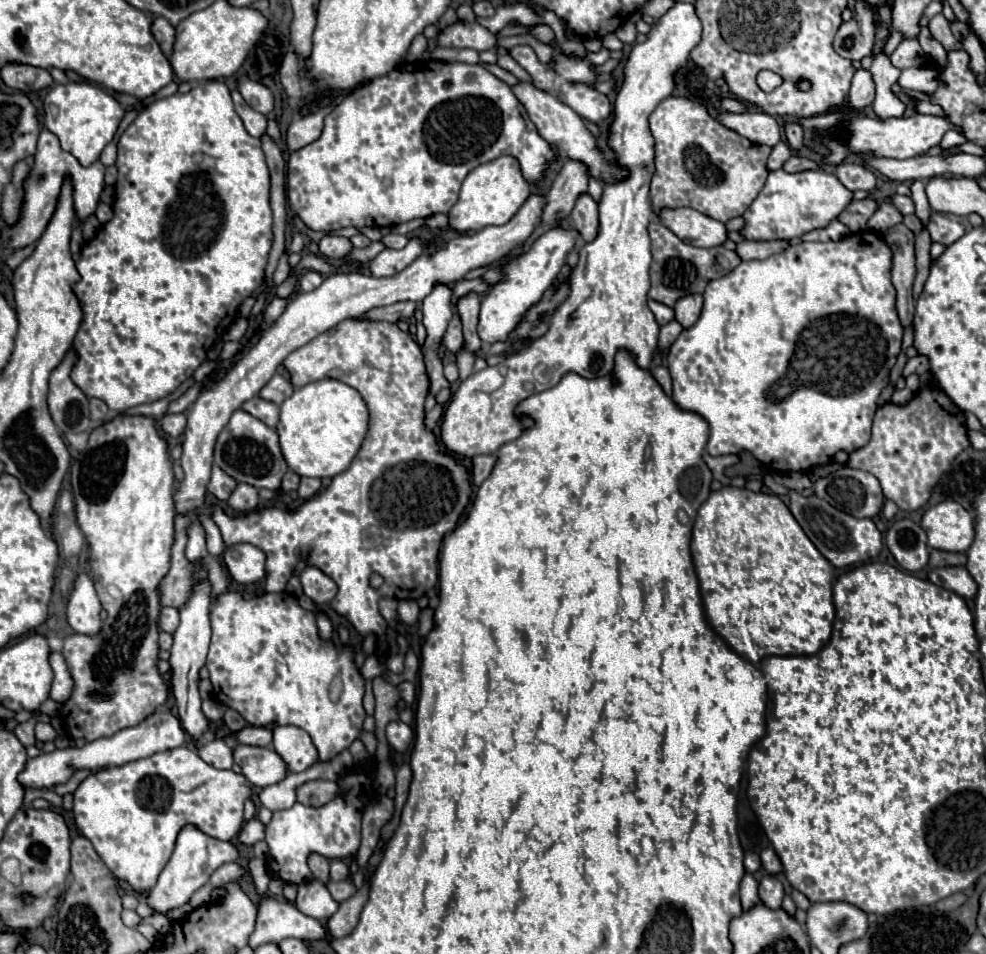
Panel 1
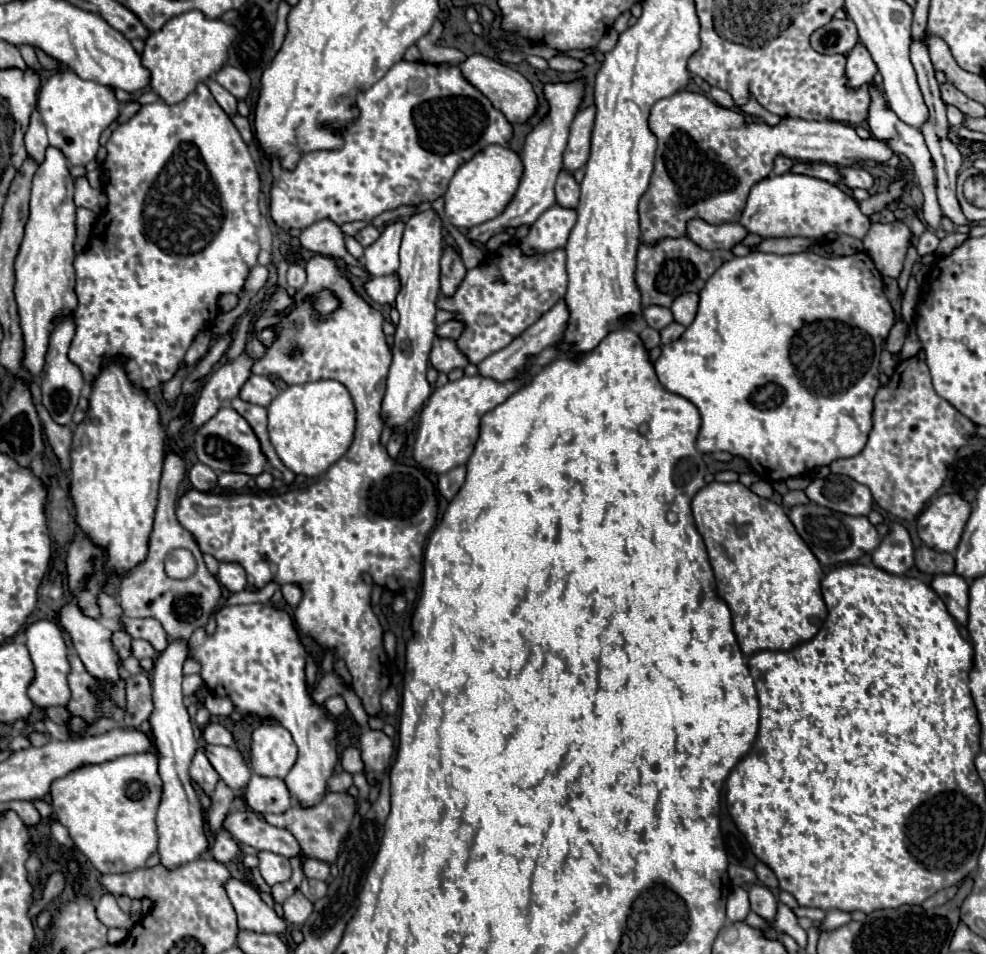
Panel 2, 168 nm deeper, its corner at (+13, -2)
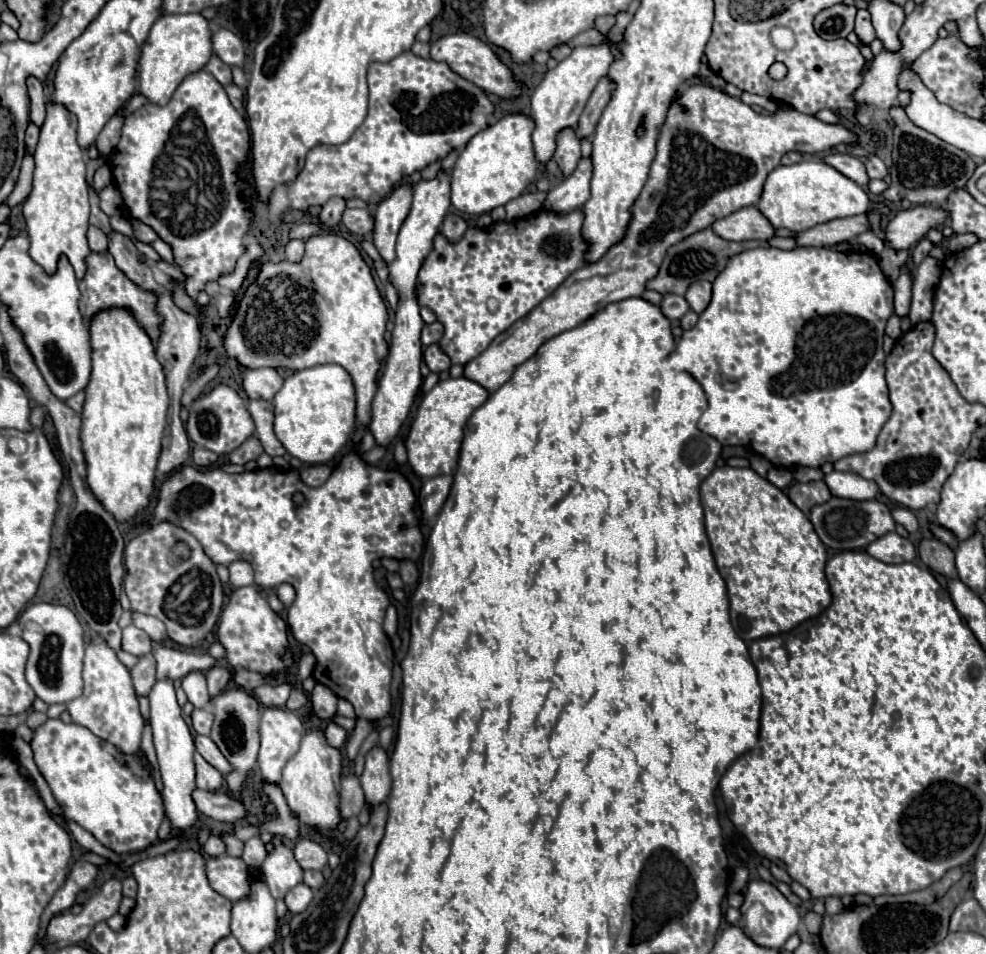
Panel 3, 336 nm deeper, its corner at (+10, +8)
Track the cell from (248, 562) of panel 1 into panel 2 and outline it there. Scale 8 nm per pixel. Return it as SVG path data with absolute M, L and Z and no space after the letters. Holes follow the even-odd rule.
M222 563L218 571L218 581L232 593L246 589L246 571L238 563Z

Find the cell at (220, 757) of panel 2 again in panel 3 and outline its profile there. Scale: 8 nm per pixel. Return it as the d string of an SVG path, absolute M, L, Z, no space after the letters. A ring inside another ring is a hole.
M195 735L195 747L205 757L205 761L209 761L217 771L221 771L223 775L231 771L231 763L223 757L223 753L219 753L219 747L211 741L211 737Z

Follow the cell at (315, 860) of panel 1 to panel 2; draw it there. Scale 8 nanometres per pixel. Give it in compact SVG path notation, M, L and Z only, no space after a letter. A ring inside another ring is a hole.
M230 811L224 821L222 829L228 831L236 841L254 847L256 851L272 851L284 857L294 857L300 853L300 847L290 831L272 827L254 811Z

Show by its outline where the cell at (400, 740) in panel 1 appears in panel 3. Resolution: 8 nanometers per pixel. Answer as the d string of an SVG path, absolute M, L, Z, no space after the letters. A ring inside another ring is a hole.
M375 745L365 757L365 771L359 777L367 801L375 807L383 803L391 791L389 757L381 745Z

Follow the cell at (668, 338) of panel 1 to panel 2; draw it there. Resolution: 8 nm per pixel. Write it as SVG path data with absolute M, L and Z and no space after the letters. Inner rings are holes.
M670 323L668 327L664 327L664 329L660 331L662 343L672 343L672 341L676 341L684 331L686 331L684 325L680 325L680 323Z

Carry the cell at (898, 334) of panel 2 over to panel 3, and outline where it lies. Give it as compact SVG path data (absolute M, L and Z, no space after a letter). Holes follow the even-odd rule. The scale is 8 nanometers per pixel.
M901 267L899 279L893 283L895 291L895 315L897 317L907 317L909 315L909 305L911 305L911 273L907 267Z

